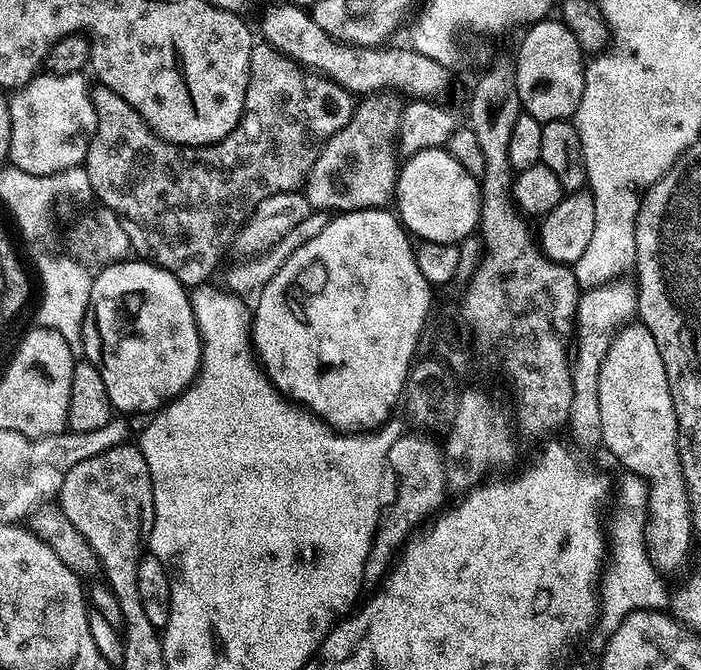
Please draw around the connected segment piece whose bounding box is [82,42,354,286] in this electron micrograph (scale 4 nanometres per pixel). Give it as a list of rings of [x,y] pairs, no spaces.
[[[260,42],[254,48],[254,63],[248,71],[249,79],[246,86],[246,98],[244,99],[244,115],[241,116],[238,126],[226,138],[222,138],[217,144],[199,144],[190,146],[189,144],[172,144],[168,140],[162,139],[157,132],[152,131],[152,127],[137,114],[114,90],[103,86],[96,86],[91,89],[92,105],[96,111],[96,129],[92,135],[90,146],[86,150],[86,158],[82,165],[84,172],[90,178],[93,197],[103,207],[109,208],[110,211],[116,212],[120,218],[121,226],[129,238],[131,251],[139,259],[146,260],[150,264],[156,264],[162,270],[174,274],[178,282],[185,286],[195,286],[213,279],[212,271],[219,264],[220,259],[224,256],[224,247],[231,245],[236,239],[240,229],[244,227],[245,222],[254,214],[254,210],[266,198],[270,198],[279,192],[295,192],[303,185],[308,178],[308,171],[311,170],[312,164],[318,158],[320,149],[324,147],[324,142],[332,137],[352,116],[354,107],[353,93],[347,92],[344,88],[333,83],[327,78],[317,78],[311,71],[301,68],[293,63],[288,56],[283,56],[276,48]]]

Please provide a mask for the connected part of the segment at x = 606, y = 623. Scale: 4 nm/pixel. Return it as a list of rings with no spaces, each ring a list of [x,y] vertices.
[[[643,531],[620,532],[610,540],[610,559],[602,572],[602,583],[598,588],[598,632],[607,638],[615,634],[618,626],[635,612],[664,610],[670,604],[670,590],[664,585],[661,573],[650,562],[644,545]]]

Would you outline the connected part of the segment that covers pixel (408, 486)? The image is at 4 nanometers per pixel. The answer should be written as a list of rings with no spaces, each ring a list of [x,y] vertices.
[[[405,431],[404,435],[398,438],[398,442],[390,446],[388,467],[391,475],[396,475],[396,497],[388,509],[385,507],[381,511],[376,525],[376,536],[372,539],[372,549],[364,567],[364,575],[370,580],[372,578],[378,580],[385,575],[393,561],[394,550],[399,549],[417,529],[421,521],[426,518],[423,516],[432,511],[435,513],[445,503],[444,492],[446,493],[448,488],[445,457],[441,445],[439,443],[436,445],[430,437],[423,436],[420,432]]]

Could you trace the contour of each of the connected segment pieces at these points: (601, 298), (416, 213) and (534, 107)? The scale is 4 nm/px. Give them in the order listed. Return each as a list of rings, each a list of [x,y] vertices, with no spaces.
[[[613,278],[605,281],[604,284],[598,284],[593,288],[585,288],[581,291],[579,299],[576,302],[576,312],[574,315],[574,325],[576,324],[576,344],[574,340],[574,351],[570,356],[570,369],[572,371],[572,408],[568,412],[568,419],[566,421],[567,428],[572,430],[572,436],[578,443],[590,448],[594,444],[599,445],[602,441],[602,410],[598,406],[598,374],[602,370],[602,362],[606,358],[606,354],[610,350],[610,346],[614,342],[614,338],[626,327],[628,324],[633,323],[638,316],[638,284],[635,279],[620,280],[624,278]]]
[[[447,147],[426,148],[405,160],[399,165],[394,193],[395,211],[405,229],[420,240],[455,245],[473,235],[480,223],[480,180],[466,174]]]
[[[537,19],[527,29],[520,49],[514,55],[516,89],[520,107],[541,122],[575,117],[584,89],[585,53],[581,52],[574,34],[559,19]]]

